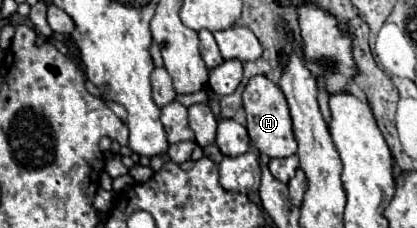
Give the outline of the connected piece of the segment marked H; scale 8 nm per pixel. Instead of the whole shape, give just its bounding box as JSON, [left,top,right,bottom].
[242,76,297,158]

